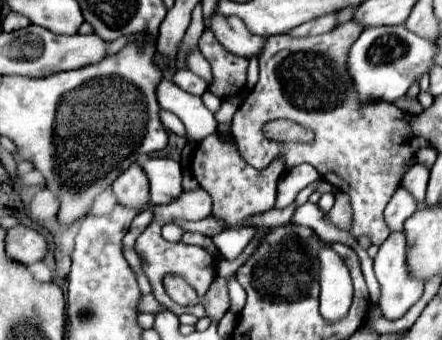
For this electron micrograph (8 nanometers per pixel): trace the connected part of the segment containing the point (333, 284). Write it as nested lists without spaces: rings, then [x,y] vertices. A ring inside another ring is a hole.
[[[327,248],[319,252],[321,260],[321,300],[319,300],[319,312],[325,322],[333,324],[339,322],[353,298],[353,283],[345,262]]]

